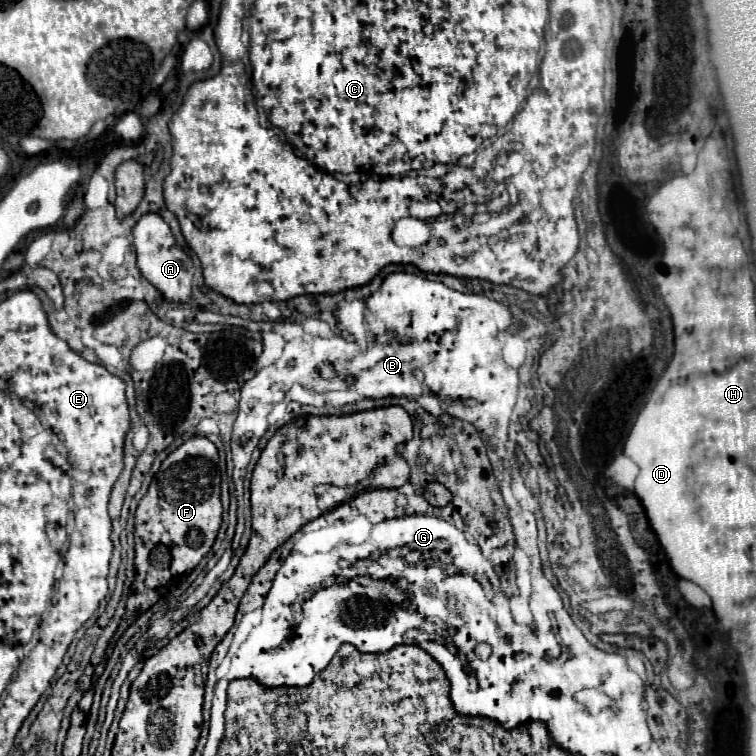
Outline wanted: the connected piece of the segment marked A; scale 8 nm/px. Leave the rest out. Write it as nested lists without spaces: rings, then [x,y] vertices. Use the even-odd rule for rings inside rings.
[[[147,212],[133,228],[133,244],[137,248],[137,266],[141,274],[171,302],[187,302],[193,284],[193,264],[189,254],[179,248],[169,224],[155,212]]]

